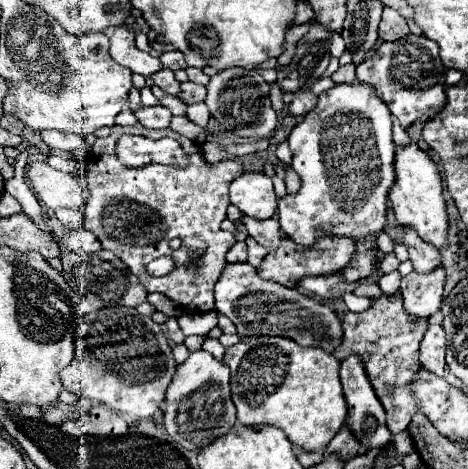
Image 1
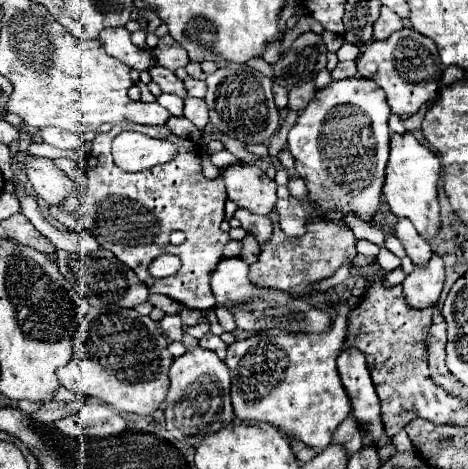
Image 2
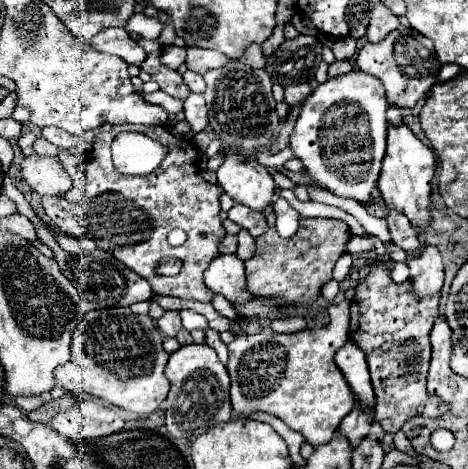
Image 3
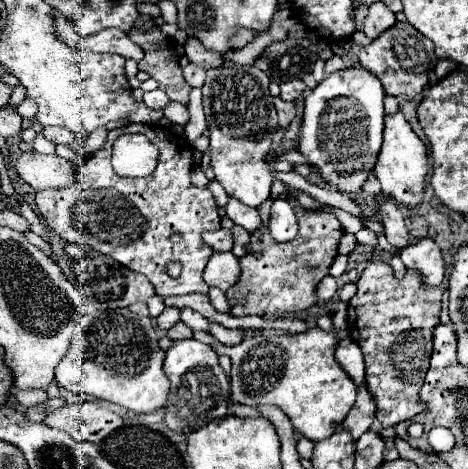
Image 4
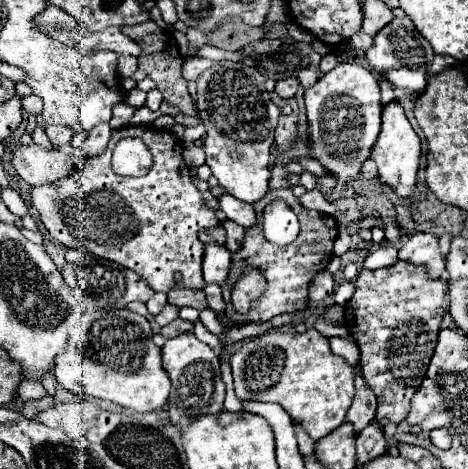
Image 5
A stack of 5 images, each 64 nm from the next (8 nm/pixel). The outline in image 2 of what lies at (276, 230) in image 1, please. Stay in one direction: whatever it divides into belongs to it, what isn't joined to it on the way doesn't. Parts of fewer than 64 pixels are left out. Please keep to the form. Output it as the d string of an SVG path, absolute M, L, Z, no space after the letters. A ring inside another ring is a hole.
M238 208L238 210L234 212L234 218L236 218L236 220L242 224L242 228L244 228L248 234L252 234L260 244L262 244L264 240L268 240L268 236L272 234L272 222L270 222L268 216L258 216L258 214L252 214L252 212L244 210L244 208Z

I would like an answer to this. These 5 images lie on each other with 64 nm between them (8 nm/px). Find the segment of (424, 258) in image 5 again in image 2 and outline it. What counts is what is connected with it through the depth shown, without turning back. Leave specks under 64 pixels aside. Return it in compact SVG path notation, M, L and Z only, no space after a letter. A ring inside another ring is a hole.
M432 254L428 264L416 264L414 270L402 282L406 302L412 308L426 308L438 302L444 282L444 262L438 254Z

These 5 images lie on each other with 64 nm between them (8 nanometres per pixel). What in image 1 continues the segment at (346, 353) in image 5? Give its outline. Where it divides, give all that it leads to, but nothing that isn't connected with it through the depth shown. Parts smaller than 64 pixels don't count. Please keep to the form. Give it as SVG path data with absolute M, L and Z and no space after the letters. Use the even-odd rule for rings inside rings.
M352 354L348 358L344 358L340 362L340 380L342 380L342 388L344 388L344 396L348 402L348 426L352 428L354 436L360 440L360 444L364 444L366 448L386 448L388 442L392 440L392 434L386 428L386 420L384 420L384 408L378 400L378 396L374 394L374 388L368 380L368 374L364 372L364 364L362 358Z

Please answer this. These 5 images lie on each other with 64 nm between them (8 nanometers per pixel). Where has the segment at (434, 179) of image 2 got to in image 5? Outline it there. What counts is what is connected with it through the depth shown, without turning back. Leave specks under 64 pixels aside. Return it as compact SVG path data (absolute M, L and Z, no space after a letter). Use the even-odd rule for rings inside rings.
M390 102L382 110L382 130L372 146L372 158L378 166L378 176L384 184L394 188L398 196L410 196L414 192L414 182L416 182L416 172L420 166L420 138L410 126L402 106L398 102Z

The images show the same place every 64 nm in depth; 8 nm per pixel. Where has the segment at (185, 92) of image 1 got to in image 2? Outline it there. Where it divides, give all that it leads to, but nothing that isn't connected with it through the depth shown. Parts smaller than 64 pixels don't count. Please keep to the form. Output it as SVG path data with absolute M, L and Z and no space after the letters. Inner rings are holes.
M186 76L184 84L186 84L186 90L188 90L188 96L204 98L204 94L206 94L206 82L204 82L204 80L198 80L198 78L192 78L192 76Z

